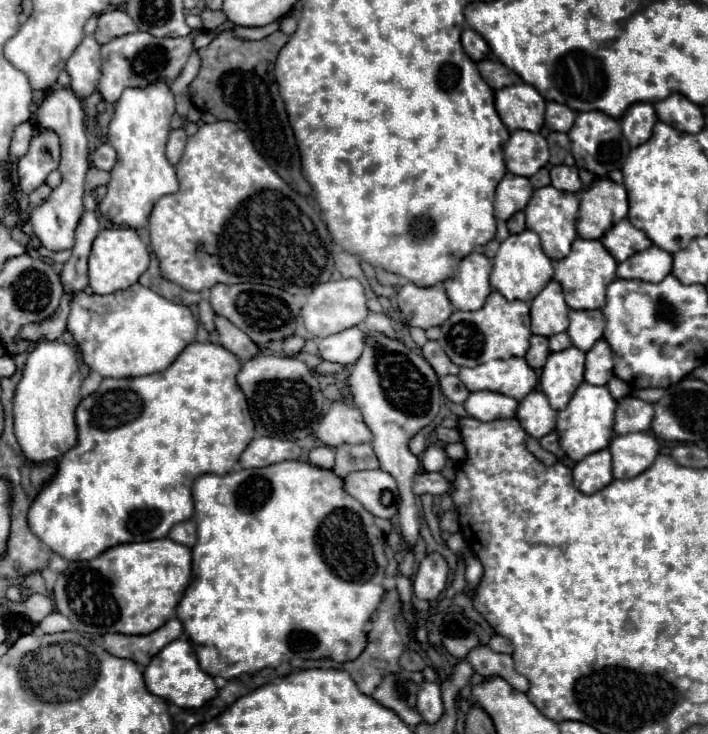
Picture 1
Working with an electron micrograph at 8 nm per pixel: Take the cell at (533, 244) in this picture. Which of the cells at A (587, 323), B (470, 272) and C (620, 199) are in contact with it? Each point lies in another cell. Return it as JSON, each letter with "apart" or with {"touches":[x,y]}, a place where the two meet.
{"A":"apart","B":{"touches":[489,275]},"C":"apart"}

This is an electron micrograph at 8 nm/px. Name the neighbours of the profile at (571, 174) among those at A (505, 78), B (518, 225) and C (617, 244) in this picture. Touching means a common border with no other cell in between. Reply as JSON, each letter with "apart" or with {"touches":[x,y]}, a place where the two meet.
{"A":"apart","B":"apart","C":"apart"}

